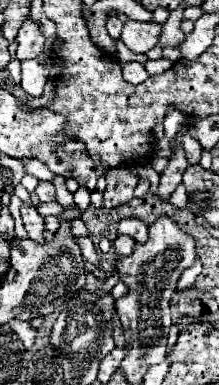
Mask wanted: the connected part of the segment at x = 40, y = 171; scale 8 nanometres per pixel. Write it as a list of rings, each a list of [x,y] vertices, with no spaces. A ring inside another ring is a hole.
[[[24,158],[24,168],[26,168],[28,174],[32,174],[32,176],[36,176],[36,178],[40,178],[40,180],[52,182],[52,176],[54,176],[54,174],[48,170],[48,166],[46,166],[44,162],[40,162],[40,160],[36,160],[36,158]]]

